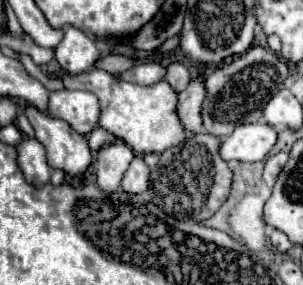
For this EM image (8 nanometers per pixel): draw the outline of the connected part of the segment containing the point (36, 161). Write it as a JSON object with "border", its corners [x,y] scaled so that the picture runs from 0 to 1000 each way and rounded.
{"border":[[[73,477],[53,526],[59,526],[59,582],[79,604],[79,625],[99,646],[145,653],[165,632],[165,582],[152,568],[145,512],[119,484]]]}

